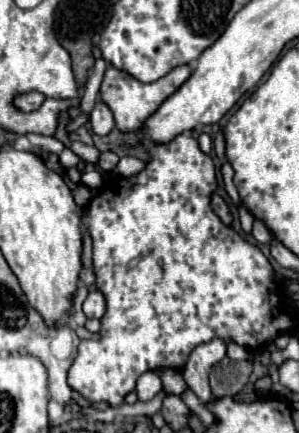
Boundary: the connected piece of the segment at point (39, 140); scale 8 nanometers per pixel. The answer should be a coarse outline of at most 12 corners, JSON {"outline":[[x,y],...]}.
{"outline":[[28,134],[36,148],[60,152],[64,144],[54,136]]}

